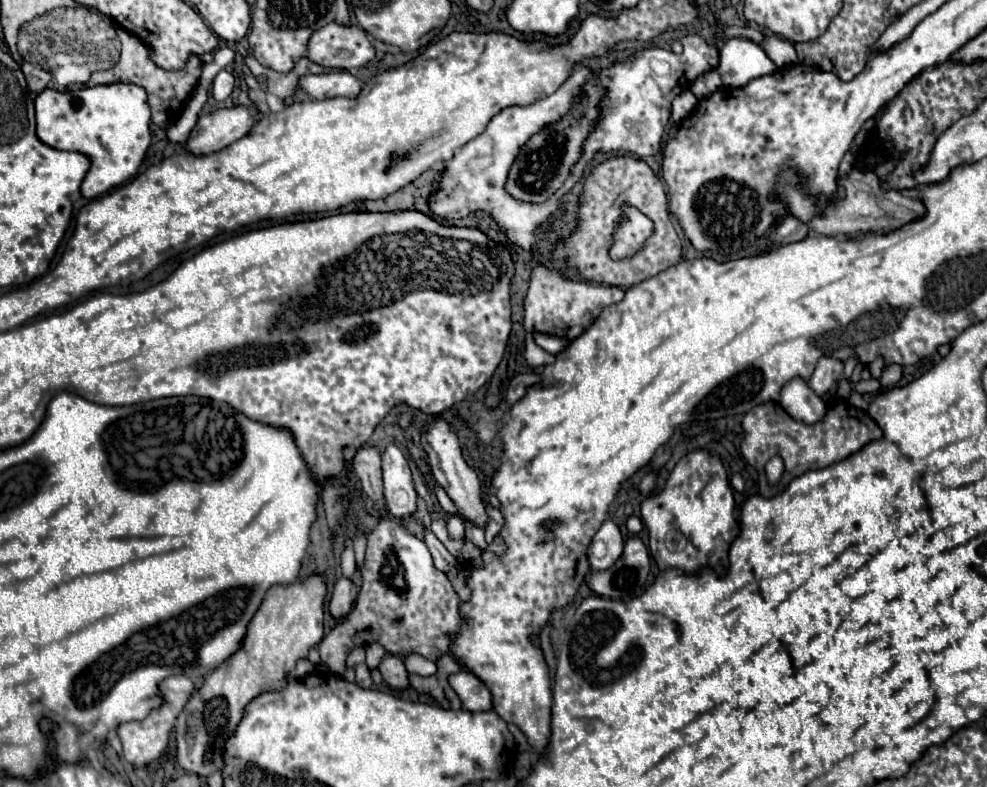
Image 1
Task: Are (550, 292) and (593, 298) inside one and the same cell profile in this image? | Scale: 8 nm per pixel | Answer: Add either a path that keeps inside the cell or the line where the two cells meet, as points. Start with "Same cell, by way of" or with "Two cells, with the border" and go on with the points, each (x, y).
Same cell, by way of (584, 294)

